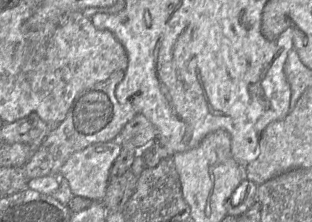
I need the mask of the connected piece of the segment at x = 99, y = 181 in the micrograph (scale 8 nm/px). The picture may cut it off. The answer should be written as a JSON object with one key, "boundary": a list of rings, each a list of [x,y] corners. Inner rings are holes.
{"boundary":[[[118,140],[90,145],[72,154],[61,167],[58,176],[68,181],[74,196],[103,201],[111,167],[121,148]]]}

